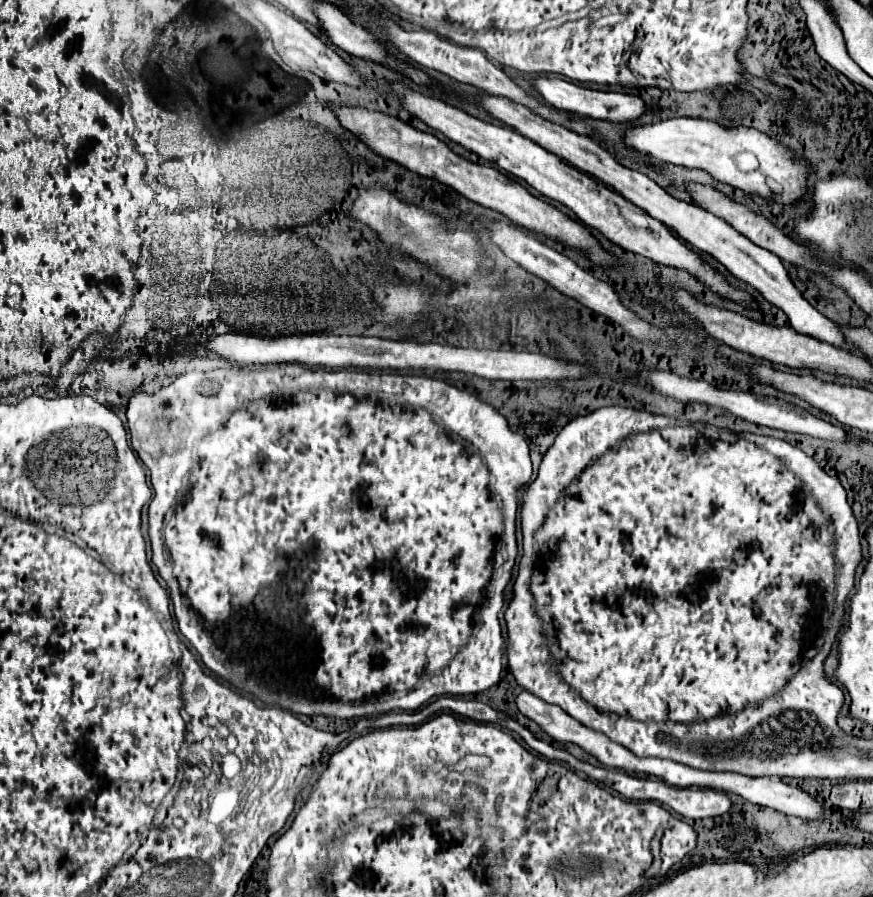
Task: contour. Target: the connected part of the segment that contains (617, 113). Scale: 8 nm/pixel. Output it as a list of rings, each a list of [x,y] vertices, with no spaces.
[[[540,77],[536,81],[532,81],[534,89],[542,95],[542,99],[560,109],[560,111],[568,111],[568,113],[576,113],[580,117],[590,117],[590,119],[602,119],[602,121],[612,121],[612,123],[632,123],[636,121],[640,115],[644,115],[646,105],[638,95],[626,95],[626,93],[612,93],[612,91],[594,91],[594,89],[586,89],[586,87],[578,87],[570,81],[564,79],[552,79],[552,77]]]

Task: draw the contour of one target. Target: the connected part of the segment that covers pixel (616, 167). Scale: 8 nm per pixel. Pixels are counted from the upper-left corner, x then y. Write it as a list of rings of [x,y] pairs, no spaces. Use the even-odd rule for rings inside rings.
[[[482,93],[480,95],[480,103],[482,107],[492,113],[496,119],[512,125],[520,135],[536,141],[540,147],[548,149],[550,153],[566,159],[570,165],[574,165],[576,169],[584,171],[584,173],[590,173],[594,175],[596,179],[604,181],[606,185],[614,187],[614,191],[618,191],[622,197],[626,197],[628,201],[632,201],[634,205],[642,207],[648,215],[652,215],[654,219],[662,221],[664,225],[668,225],[670,229],[674,229],[686,243],[690,243],[694,249],[702,251],[702,253],[708,253],[712,255],[714,259],[718,259],[736,279],[752,285],[756,291],[762,293],[762,297],[766,301],[770,301],[772,305],[780,307],[786,315],[788,315],[788,321],[790,321],[790,327],[796,329],[798,333],[802,335],[810,335],[814,339],[820,339],[820,341],[826,341],[830,345],[836,345],[836,347],[842,347],[842,349],[848,349],[848,351],[854,351],[856,349],[852,345],[846,343],[842,331],[838,329],[838,325],[834,321],[830,321],[828,317],[824,317],[820,311],[816,311],[802,295],[800,291],[794,287],[794,283],[790,281],[782,261],[754,245],[750,239],[746,239],[742,233],[738,233],[732,225],[728,225],[726,221],[714,217],[712,213],[700,209],[698,205],[694,203],[684,203],[684,201],[678,201],[674,199],[672,195],[668,195],[658,183],[654,183],[650,177],[638,173],[638,171],[632,171],[624,165],[620,165],[618,161],[612,159],[612,155],[600,147],[596,141],[588,139],[588,137],[582,137],[582,135],[576,135],[556,123],[550,123],[542,117],[538,117],[536,113],[532,113],[530,109],[526,109],[524,105],[518,105],[506,97],[496,97],[496,95],[488,95],[488,93]]]

